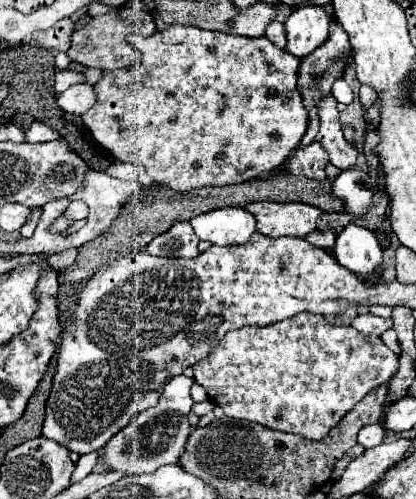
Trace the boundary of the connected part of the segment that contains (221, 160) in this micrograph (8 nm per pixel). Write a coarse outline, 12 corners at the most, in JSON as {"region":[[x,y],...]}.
{"region":[[169,25],[83,115],[171,189],[277,169],[309,115],[267,37]]}

